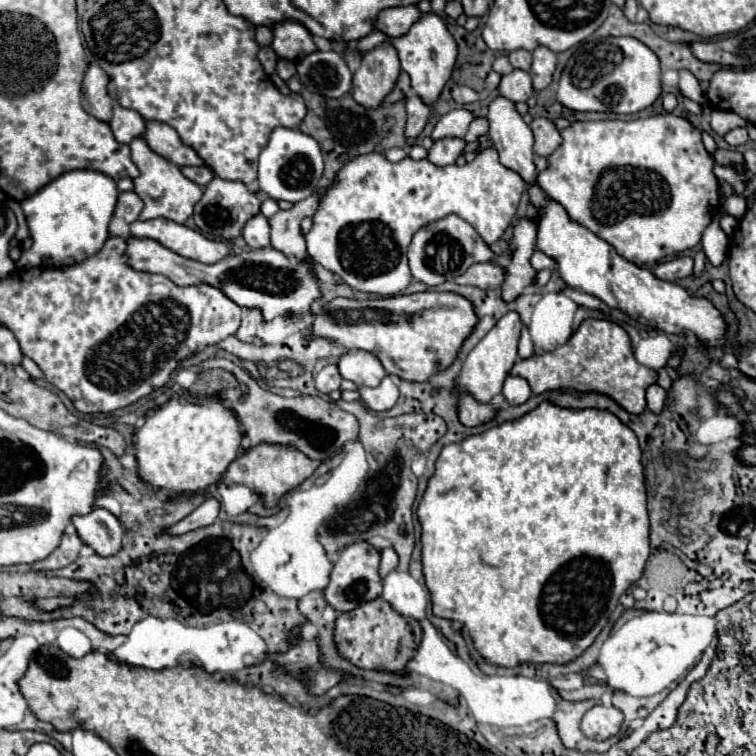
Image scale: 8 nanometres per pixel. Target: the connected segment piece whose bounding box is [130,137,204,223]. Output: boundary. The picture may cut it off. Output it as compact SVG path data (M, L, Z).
M134 139L130 143L132 149L132 161L136 163L136 167L140 169L140 177L134 179L134 191L140 195L140 199L144 201L144 209L140 213L138 219L156 219L156 217L164 217L164 219L172 219L176 223L184 223L188 217L192 217L194 213L194 205L202 199L204 189L200 185L196 185L194 181L186 179L180 171L178 165L170 163L168 159L156 155L144 139Z

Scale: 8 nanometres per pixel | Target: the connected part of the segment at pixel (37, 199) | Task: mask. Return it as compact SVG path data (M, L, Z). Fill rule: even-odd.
M68 171L54 179L52 183L44 185L36 195L22 201L22 211L28 221L28 229L32 235L32 247L22 251L20 259L16 261L18 269L32 269L40 267L44 259L52 259L56 267L68 267L80 263L92 255L96 255L108 239L108 223L114 215L114 207L118 201L118 187L116 181L100 171Z

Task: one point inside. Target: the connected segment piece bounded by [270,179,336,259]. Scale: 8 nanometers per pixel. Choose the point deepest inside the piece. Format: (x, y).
(286, 237)

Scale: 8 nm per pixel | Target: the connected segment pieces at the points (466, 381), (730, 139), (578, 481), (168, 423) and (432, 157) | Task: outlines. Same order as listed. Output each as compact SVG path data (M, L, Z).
M516 311L506 313L496 325L494 329L490 329L490 333L470 351L470 355L464 359L462 369L456 377L456 387L464 387L476 401L480 403L490 403L490 399L494 395L498 395L502 391L502 385L514 365L514 361L518 359L518 341L520 341L520 329L522 329L522 319Z
M738 127L738 129L728 131L724 139L728 145L744 145L748 141L748 131L744 127Z
M542 403L536 407L536 411L530 411L514 423L490 427L480 435L470 435L462 443L452 443L444 447L416 515L422 525L422 567L426 587L430 591L432 613L448 621L460 621L470 633L474 647L484 657L484 661L500 667L518 667L520 663L564 665L580 657L584 649L588 649L600 635L600 631L608 625L608 619L616 609L620 595L642 577L650 553L650 521L646 509L646 487L640 465L638 439L612 413L596 409L570 411L550 403Z
M174 397L166 405L162 405L158 411L152 411L146 417L146 423L136 433L134 449L138 459L138 473L142 481L150 483L154 489L166 489L170 497L180 493L200 493L222 479L224 471L238 455L240 441L242 441L242 431L236 417L232 415L230 409L222 407L218 399L194 403L192 399Z
M438 139L434 141L432 149L428 149L428 161L438 167L452 165L460 157L464 145L466 143L462 139Z

